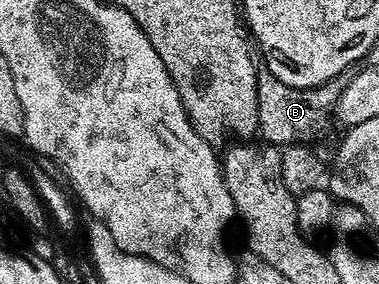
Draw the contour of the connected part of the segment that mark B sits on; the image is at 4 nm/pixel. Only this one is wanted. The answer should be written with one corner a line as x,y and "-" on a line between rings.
267,70
257,74
257,127
264,143
278,146
317,142
329,128
329,120
334,119
335,109
343,94
347,80
344,75
336,76
325,84
314,88
296,88
279,82
275,74

